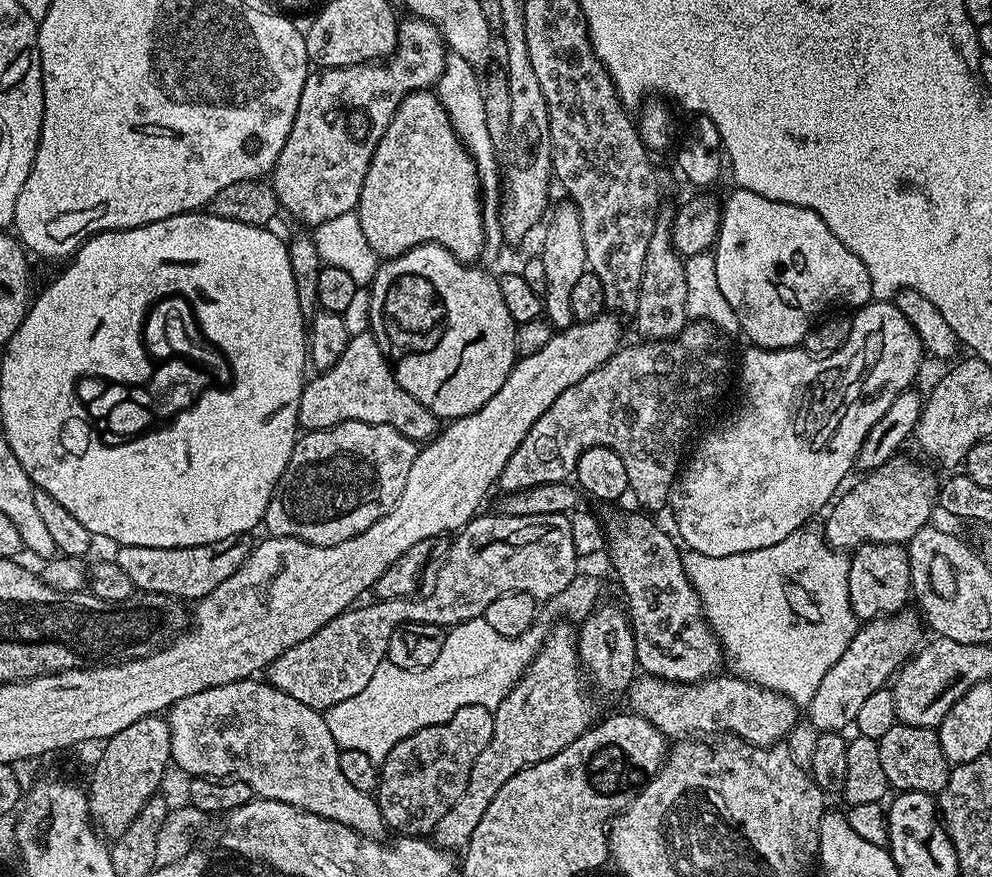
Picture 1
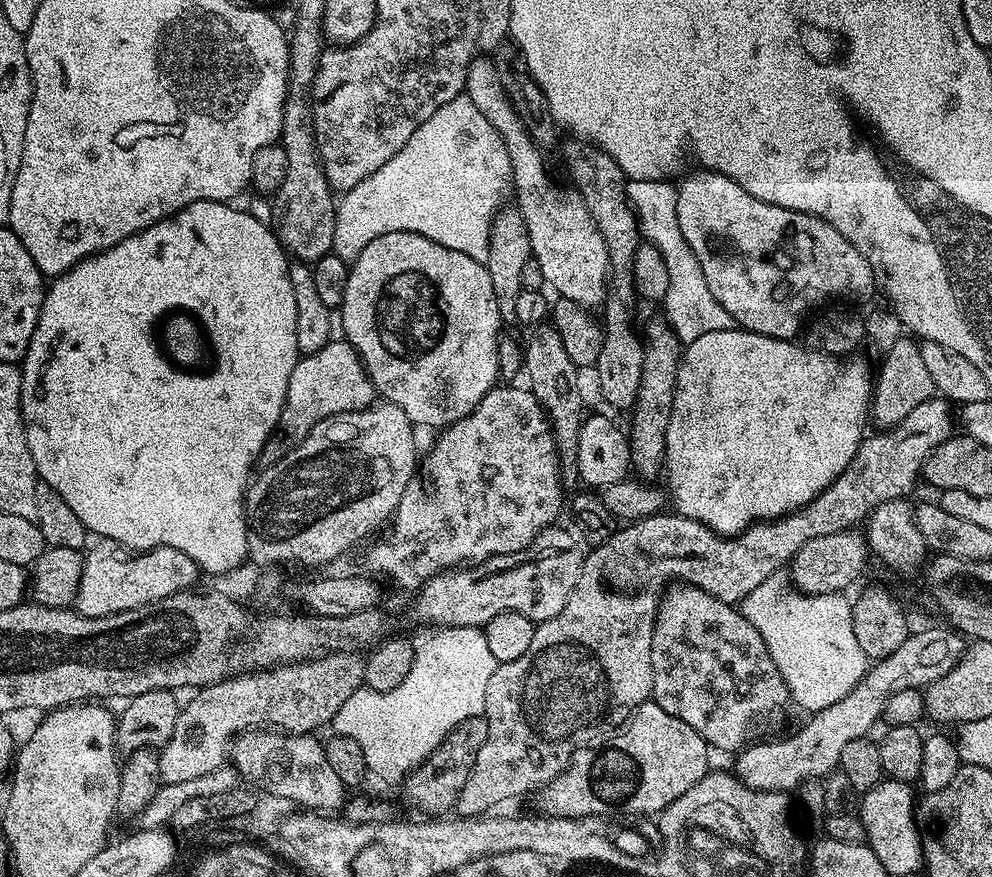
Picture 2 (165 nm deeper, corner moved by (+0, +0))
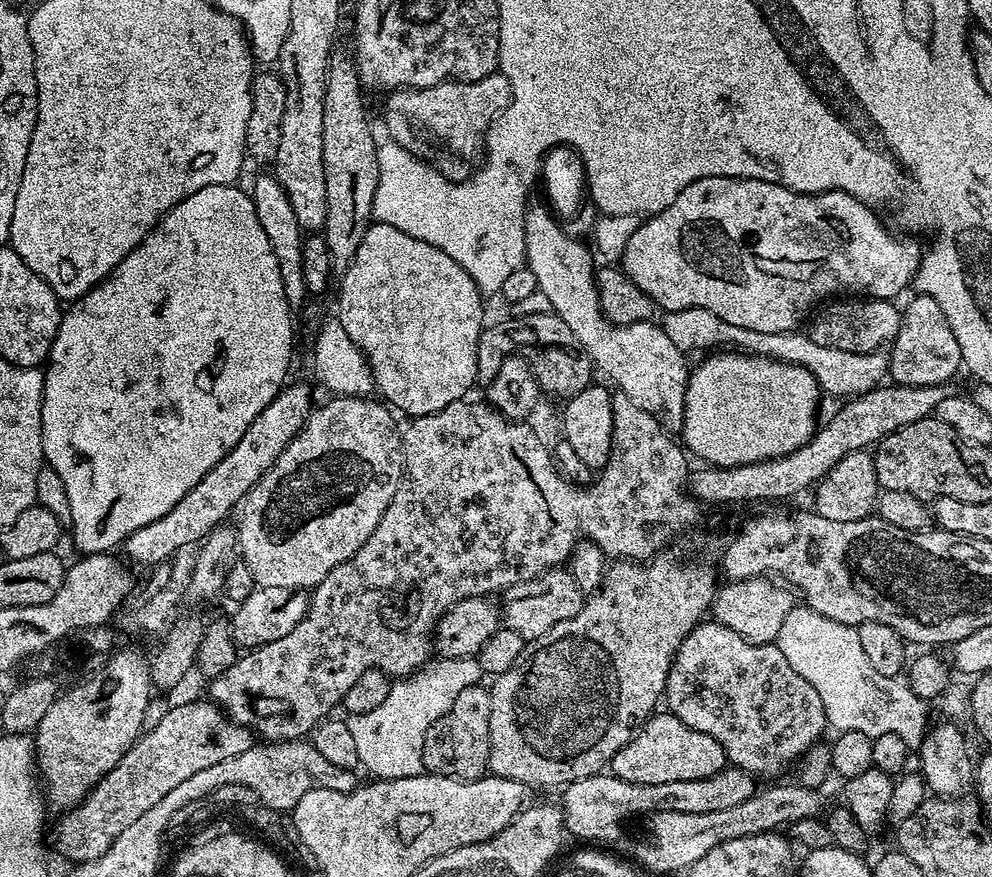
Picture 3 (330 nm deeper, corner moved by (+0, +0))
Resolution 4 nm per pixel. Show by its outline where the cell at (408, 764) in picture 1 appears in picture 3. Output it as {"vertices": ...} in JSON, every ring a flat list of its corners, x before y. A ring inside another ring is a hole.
{"vertices":[[475,684,458,698,442,718,426,730,422,746,423,771,433,776,455,776,458,780,478,780,488,772,490,758,490,702,492,693,487,687]]}

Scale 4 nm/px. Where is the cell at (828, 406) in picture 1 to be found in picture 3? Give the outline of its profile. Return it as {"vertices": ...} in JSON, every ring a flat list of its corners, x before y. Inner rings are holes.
{"vertices":[[720,350,704,358,688,374,682,429,683,447,700,462,713,468,736,468,739,464,779,460,781,456,798,451,814,435,818,427,816,403,822,399,822,393,810,370,800,364,787,364,740,350]]}

